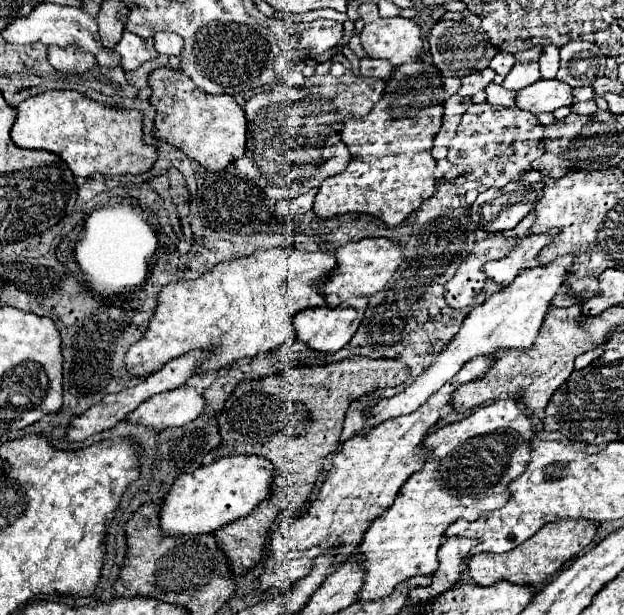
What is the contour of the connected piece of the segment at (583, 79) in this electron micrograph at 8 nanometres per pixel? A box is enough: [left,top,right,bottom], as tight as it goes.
[557,40,605,88]

